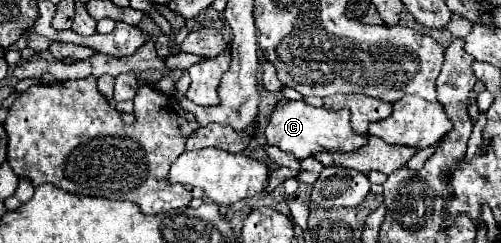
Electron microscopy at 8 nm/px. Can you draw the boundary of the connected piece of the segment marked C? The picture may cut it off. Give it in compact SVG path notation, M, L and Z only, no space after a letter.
M279 102L279 106L275 108L265 128L265 138L267 138L267 144L279 146L281 150L291 152L299 160L305 160L319 152L355 152L361 146L365 146L365 142L369 140L369 134L365 136L355 134L351 128L349 114L351 112L345 108L331 112L325 108L309 106L307 102Z

